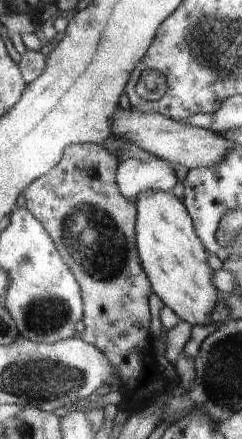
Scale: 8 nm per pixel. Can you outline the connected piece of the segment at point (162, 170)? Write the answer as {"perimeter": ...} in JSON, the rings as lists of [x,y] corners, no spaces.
{"perimeter":[[[157,157],[146,160],[123,159],[119,161],[117,181],[119,192],[133,201],[143,191],[172,191],[179,181],[177,168]]]}

